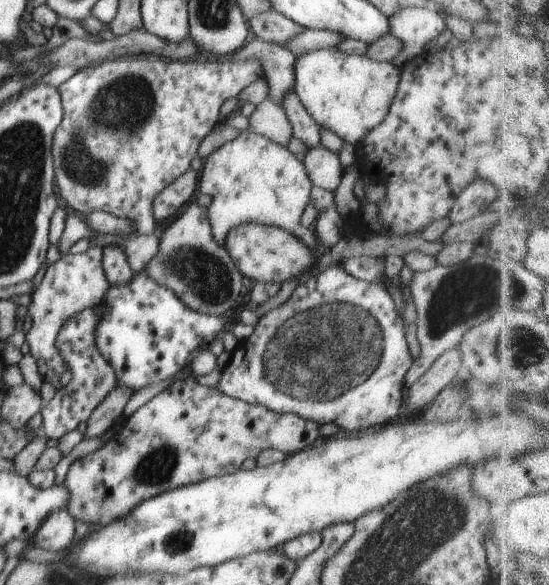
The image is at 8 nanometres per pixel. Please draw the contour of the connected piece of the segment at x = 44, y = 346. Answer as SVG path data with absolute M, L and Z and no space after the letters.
M92 246L85 253L62 255L58 261L49 265L41 284L31 293L32 301L28 306L29 315L25 325L26 341L38 365L42 381L51 383L56 390L64 388L71 379L63 354L56 346L61 326L73 314L101 304L110 287L102 264L102 248Z

